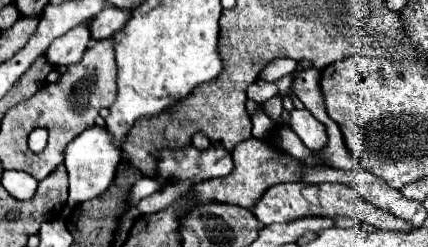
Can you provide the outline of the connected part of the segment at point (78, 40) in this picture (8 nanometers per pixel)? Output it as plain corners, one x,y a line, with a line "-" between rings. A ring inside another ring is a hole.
83,22
83,24
75,26
73,30
69,30
67,34
53,40
53,44
47,50
47,58
49,58
49,62
53,62
53,66
77,64
77,62
81,62
89,40
91,40
89,22

